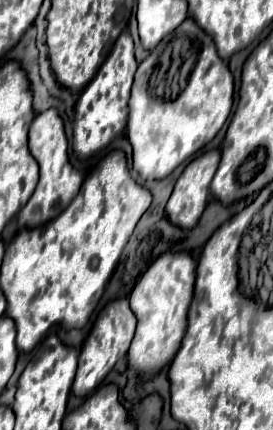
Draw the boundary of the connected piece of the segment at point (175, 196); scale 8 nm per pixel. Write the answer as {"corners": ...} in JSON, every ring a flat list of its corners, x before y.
{"corners":[[207,151,185,167,165,207,167,219,173,225,181,229,193,229,197,225,203,209,207,207,209,183,219,167,219,159,219,151]]}

